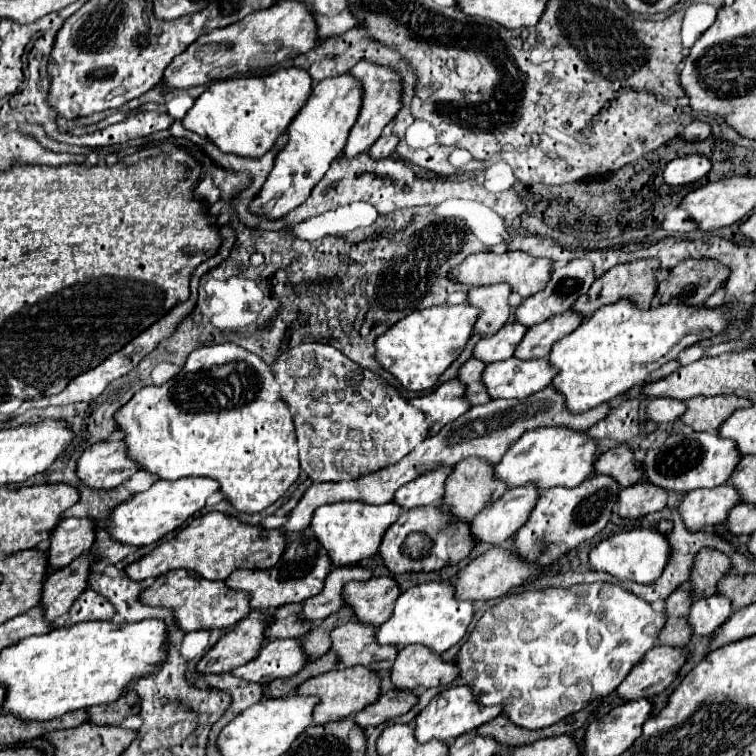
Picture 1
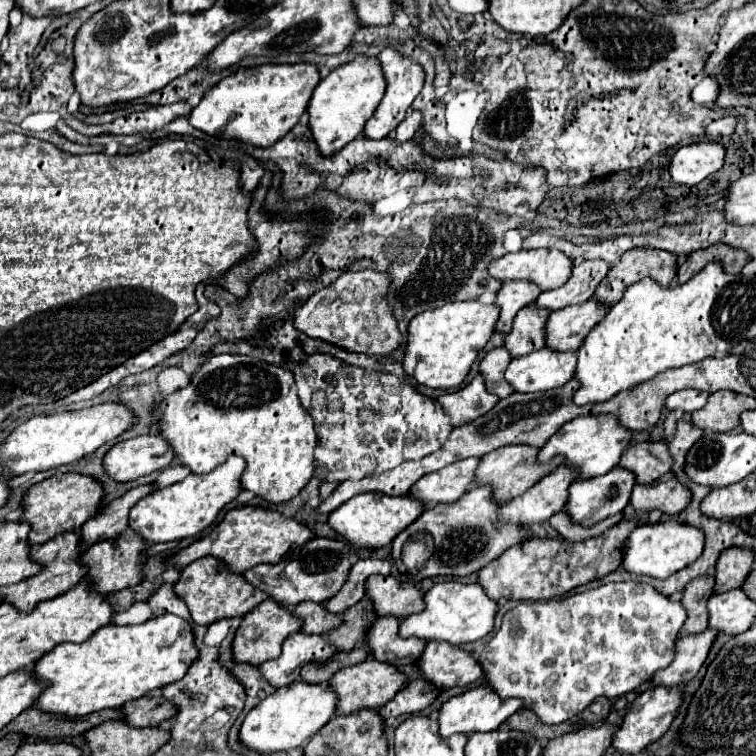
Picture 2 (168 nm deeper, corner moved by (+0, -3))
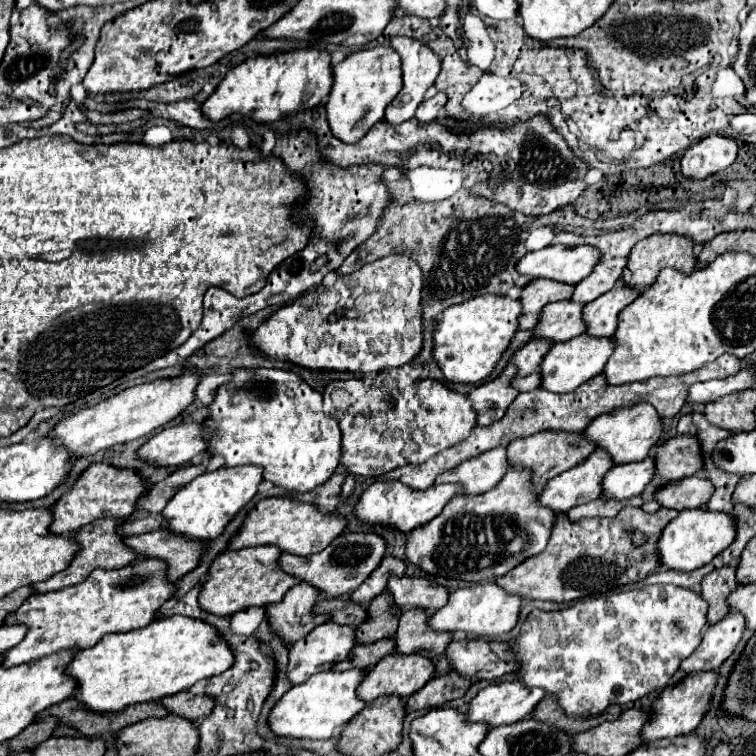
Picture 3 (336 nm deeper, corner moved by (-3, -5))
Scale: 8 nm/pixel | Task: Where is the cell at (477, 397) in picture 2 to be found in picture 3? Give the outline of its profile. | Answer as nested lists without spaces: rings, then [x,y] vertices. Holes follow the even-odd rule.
[[[506,366],[498,378],[484,382],[466,394],[468,400],[472,400],[472,406],[476,408],[476,426],[488,426],[496,422],[496,410],[500,408],[500,416],[504,416],[506,408],[518,396],[518,392],[510,386],[512,374],[516,374],[516,368]]]

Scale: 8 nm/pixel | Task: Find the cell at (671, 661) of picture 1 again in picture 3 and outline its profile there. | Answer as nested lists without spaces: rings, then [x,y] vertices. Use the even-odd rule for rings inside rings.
[[[732,612],[718,624],[708,626],[708,630],[702,636],[700,648],[696,648],[680,664],[680,672],[692,674],[692,672],[716,670],[732,654],[732,650],[742,638],[742,632],[744,632],[744,616],[740,616],[738,612]]]

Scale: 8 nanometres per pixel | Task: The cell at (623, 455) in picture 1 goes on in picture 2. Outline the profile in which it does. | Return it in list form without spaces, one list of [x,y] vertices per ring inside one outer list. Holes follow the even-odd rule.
[[[665,442],[633,444],[621,458],[619,466],[629,468],[637,476],[637,484],[651,484],[671,472],[673,458]]]

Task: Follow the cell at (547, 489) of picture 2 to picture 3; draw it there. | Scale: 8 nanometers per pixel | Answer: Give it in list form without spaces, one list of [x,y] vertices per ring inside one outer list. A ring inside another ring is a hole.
[[[604,450],[592,452],[584,462],[552,478],[538,494],[538,504],[554,512],[566,512],[578,504],[596,500],[602,476],[612,468],[612,458]]]

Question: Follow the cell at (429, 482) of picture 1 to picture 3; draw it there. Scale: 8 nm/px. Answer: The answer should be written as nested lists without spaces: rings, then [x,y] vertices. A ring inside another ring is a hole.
[[[496,448],[440,474],[434,484],[460,484],[464,494],[484,494],[502,480],[506,470],[506,448]]]

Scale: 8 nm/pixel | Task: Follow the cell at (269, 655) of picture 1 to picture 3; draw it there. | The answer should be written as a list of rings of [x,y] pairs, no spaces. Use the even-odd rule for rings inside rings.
[[[326,622],[326,624],[316,626],[308,636],[304,636],[302,640],[298,640],[290,648],[288,668],[286,668],[286,676],[288,676],[290,684],[302,684],[312,674],[328,670],[328,668],[332,668],[332,664],[346,660],[346,656],[350,654],[350,648],[354,644],[356,644],[356,636],[354,636],[354,628],[352,626],[338,626],[334,622]]]

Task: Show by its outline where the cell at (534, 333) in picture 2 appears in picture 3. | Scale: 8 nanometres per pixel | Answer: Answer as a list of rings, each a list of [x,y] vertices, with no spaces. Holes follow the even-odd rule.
[[[552,302],[540,310],[540,318],[536,328],[532,330],[532,338],[546,338],[552,344],[566,342],[584,332],[582,322],[582,304],[574,302]]]

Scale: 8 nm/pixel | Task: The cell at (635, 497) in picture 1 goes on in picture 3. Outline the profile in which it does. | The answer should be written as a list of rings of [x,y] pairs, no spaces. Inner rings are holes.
[[[694,474],[658,488],[654,492],[654,500],[664,508],[684,510],[684,508],[704,506],[712,496],[712,492],[714,492],[714,486],[710,484],[710,480]]]

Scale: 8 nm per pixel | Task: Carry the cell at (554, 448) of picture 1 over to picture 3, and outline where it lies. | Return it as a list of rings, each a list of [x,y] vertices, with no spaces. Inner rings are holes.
[[[636,404],[634,408],[618,408],[610,414],[598,416],[596,420],[590,420],[588,428],[582,430],[582,436],[592,442],[596,448],[602,448],[610,454],[614,464],[628,464],[644,460],[652,448],[658,444],[662,434],[660,418],[656,416],[656,410],[652,404]]]

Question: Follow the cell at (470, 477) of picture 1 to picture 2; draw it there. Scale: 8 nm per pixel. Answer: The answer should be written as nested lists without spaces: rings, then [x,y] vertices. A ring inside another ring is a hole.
[[[523,444],[497,448],[497,450],[493,450],[481,458],[481,466],[477,468],[477,484],[491,484],[495,490],[495,498],[501,504],[505,504],[505,502],[513,500],[515,496],[519,496],[521,492],[529,490],[535,482],[539,482],[541,478],[545,478],[547,474],[551,474],[557,466],[561,466],[565,462],[565,458],[559,456],[559,458],[553,458],[551,462],[539,464],[537,454],[539,454],[537,448],[523,446]]]

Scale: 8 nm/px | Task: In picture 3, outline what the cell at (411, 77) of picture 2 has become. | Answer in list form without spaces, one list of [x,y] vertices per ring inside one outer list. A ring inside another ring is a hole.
[[[396,36],[390,40],[390,48],[402,58],[402,80],[404,80],[404,86],[402,90],[398,92],[398,96],[390,102],[390,106],[386,108],[386,114],[384,114],[384,120],[392,126],[396,124],[402,124],[410,118],[414,118],[414,112],[418,108],[418,104],[422,102],[422,96],[424,92],[434,84],[438,72],[440,72],[440,58],[424,44],[420,44],[418,40],[412,40],[412,38],[404,38],[404,36]]]

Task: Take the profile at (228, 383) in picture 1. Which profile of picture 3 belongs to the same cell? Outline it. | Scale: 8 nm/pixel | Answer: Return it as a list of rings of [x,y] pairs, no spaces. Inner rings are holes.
[[[234,368],[230,372],[230,382],[218,386],[216,394],[214,394],[214,400],[212,404],[206,406],[208,408],[208,416],[206,420],[202,422],[202,436],[204,436],[204,442],[208,444],[208,452],[212,456],[222,456],[226,460],[224,466],[232,468],[232,466],[242,466],[242,464],[256,464],[256,466],[262,466],[264,468],[264,480],[266,482],[272,482],[274,486],[278,488],[284,488],[288,492],[296,492],[296,494],[302,494],[302,492],[310,492],[314,490],[316,486],[324,484],[332,472],[336,470],[336,466],[340,464],[340,428],[338,428],[338,422],[332,420],[330,416],[326,416],[322,412],[322,394],[314,388],[310,388],[296,372],[292,370],[278,370],[278,368]]]

